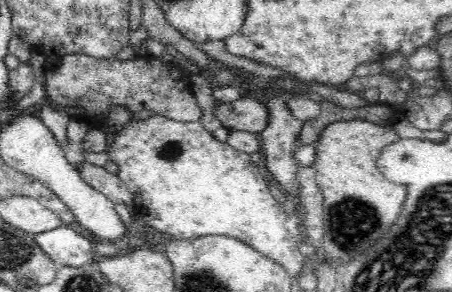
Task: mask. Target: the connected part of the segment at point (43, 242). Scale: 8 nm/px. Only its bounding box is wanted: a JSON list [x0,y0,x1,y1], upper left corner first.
[33,226,95,267]

